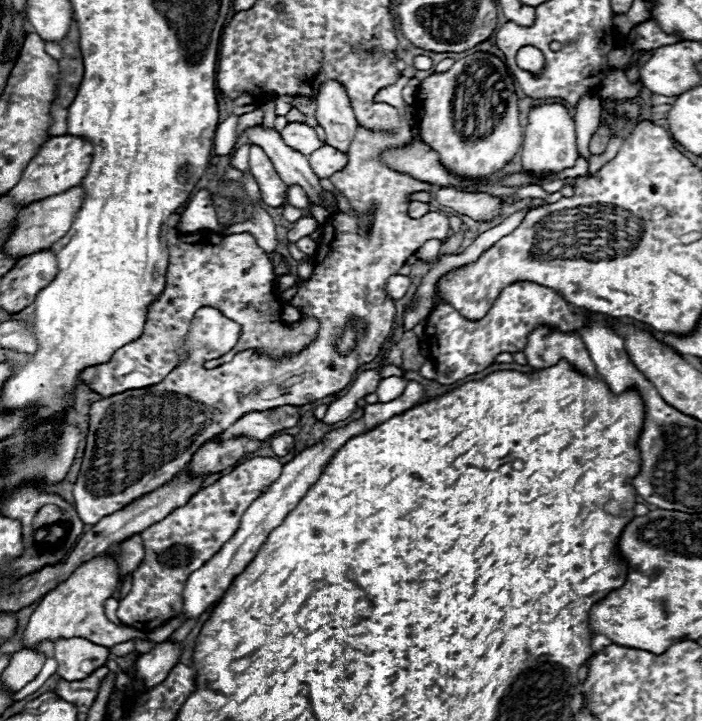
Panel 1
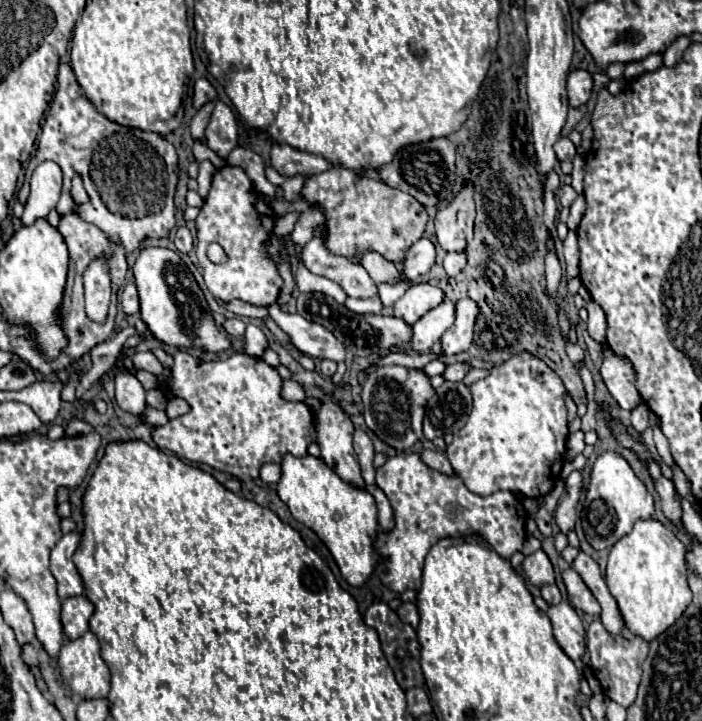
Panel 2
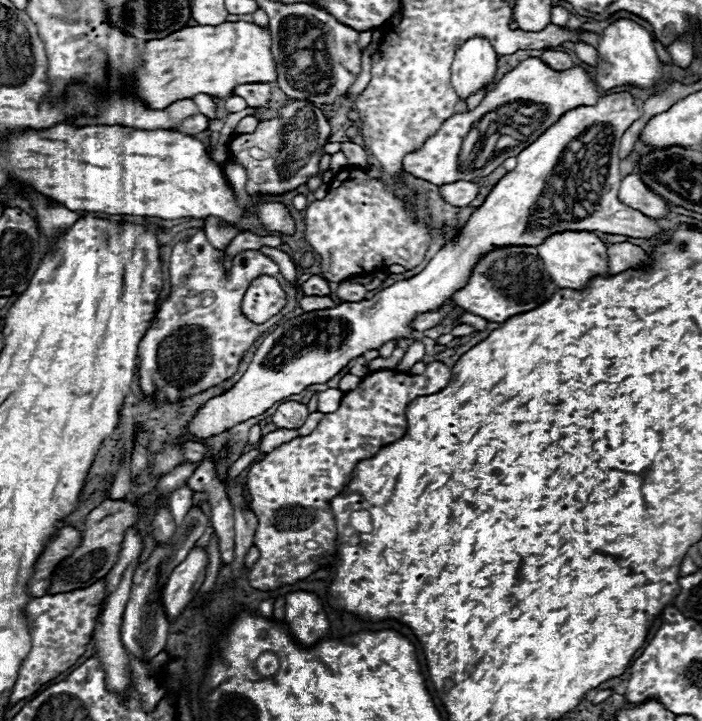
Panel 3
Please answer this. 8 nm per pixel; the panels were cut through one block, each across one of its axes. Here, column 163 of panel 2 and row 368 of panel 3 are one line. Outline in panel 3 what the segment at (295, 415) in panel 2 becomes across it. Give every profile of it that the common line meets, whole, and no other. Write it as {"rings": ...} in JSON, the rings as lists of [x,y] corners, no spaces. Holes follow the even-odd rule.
{"rings":[[[430,362],[430,364],[426,364],[424,374],[418,374],[418,376],[410,376],[410,374],[396,372],[396,370],[378,370],[378,372],[372,372],[372,374],[368,374],[368,376],[364,376],[364,378],[360,380],[358,388],[354,388],[354,390],[350,390],[350,392],[344,394],[344,398],[342,398],[342,402],[340,402],[340,408],[338,408],[334,414],[324,414],[324,416],[322,416],[322,420],[320,420],[320,424],[318,424],[318,428],[316,428],[314,432],[310,432],[308,436],[298,436],[298,438],[294,438],[294,440],[282,444],[280,448],[272,450],[270,454],[266,454],[262,460],[250,464],[250,468],[248,468],[248,472],[246,472],[246,492],[250,494],[250,496],[248,496],[248,508],[250,508],[250,510],[254,512],[254,516],[258,518],[256,536],[254,536],[254,546],[260,550],[258,562],[256,562],[254,568],[248,572],[248,580],[250,580],[250,586],[252,586],[252,588],[264,590],[264,592],[268,592],[268,590],[278,590],[278,588],[282,588],[282,586],[286,586],[286,584],[294,584],[294,582],[298,582],[298,580],[310,576],[318,566],[328,566],[328,564],[330,564],[330,560],[332,560],[332,556],[334,556],[334,552],[336,552],[336,528],[334,528],[334,518],[332,518],[332,512],[330,512],[330,500],[332,500],[334,496],[338,496],[338,494],[342,492],[342,488],[350,482],[352,470],[354,470],[354,466],[356,466],[360,460],[372,458],[380,448],[384,448],[384,446],[388,446],[388,444],[400,440],[400,438],[406,434],[406,428],[408,428],[408,422],[406,422],[406,406],[408,406],[414,398],[418,398],[418,396],[440,392],[442,388],[446,388],[448,382],[450,382],[450,368],[448,368],[446,364],[442,364],[442,362]],[[250,500],[252,500],[252,502],[250,502]],[[306,542],[314,542],[318,548],[308,548],[308,546],[304,546]]]}

